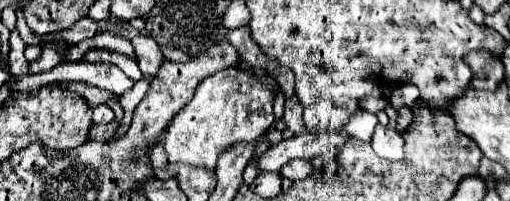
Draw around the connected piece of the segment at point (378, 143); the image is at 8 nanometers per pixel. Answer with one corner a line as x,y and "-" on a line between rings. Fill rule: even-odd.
377,125
371,139
371,147
383,159
389,159
389,161
403,159
403,137
391,127

